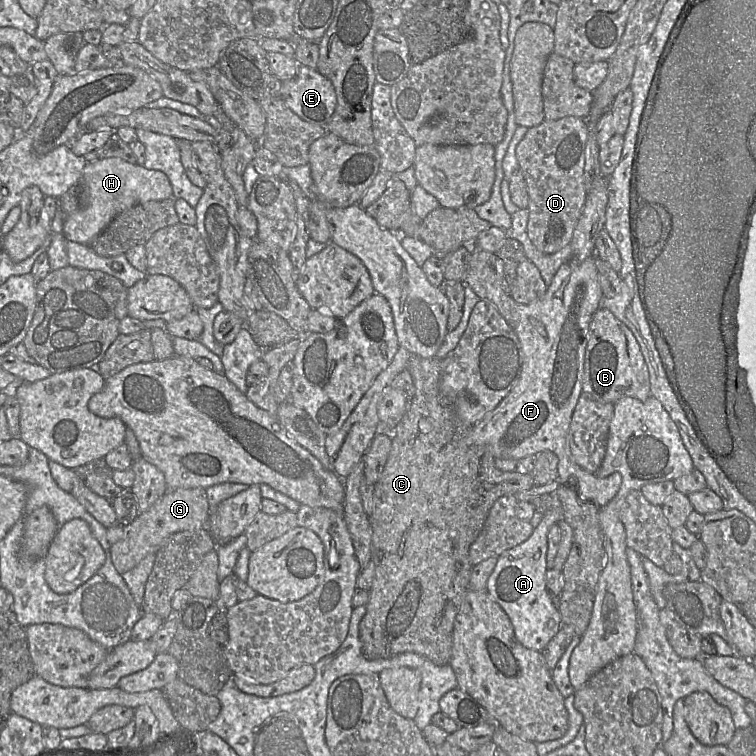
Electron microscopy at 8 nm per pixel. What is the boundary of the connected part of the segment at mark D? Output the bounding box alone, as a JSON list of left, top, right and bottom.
[516,116,587,253]

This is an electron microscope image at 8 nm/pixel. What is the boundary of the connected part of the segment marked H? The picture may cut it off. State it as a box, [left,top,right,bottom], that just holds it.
[63,157,173,246]

